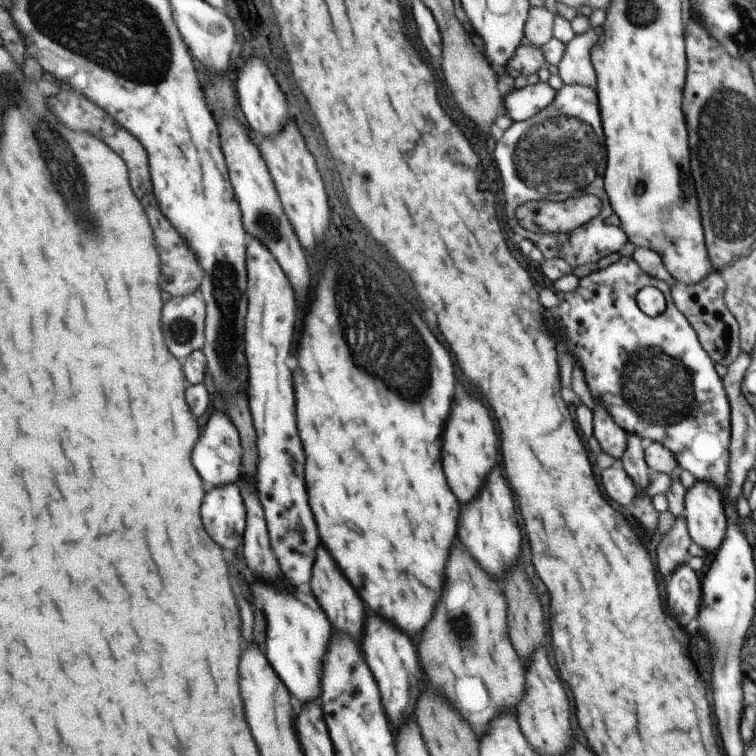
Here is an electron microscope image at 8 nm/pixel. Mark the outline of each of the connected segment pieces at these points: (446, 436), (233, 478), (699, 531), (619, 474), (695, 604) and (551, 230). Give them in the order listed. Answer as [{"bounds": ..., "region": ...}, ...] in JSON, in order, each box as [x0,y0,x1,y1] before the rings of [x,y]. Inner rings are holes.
[{"bounds":[443,394,497,504],"region":[[[469,394],[455,398],[455,406],[451,406],[451,418],[447,418],[447,430],[443,430],[443,470],[447,470],[447,482],[451,482],[451,490],[455,490],[455,498],[459,498],[459,502],[465,504],[477,496],[487,472],[495,464],[495,458],[497,458],[497,436],[487,408],[475,396]]]},{"bounds":[195,410,243,486],"region":[[[215,410],[213,416],[209,418],[203,438],[199,440],[199,446],[195,446],[195,468],[199,468],[199,474],[203,474],[203,480],[217,486],[225,484],[239,484],[243,478],[243,438],[239,432],[239,426],[235,426],[233,418],[227,412]]]},{"bounds":[685,482,727,556],"region":[[[697,482],[685,494],[685,520],[691,540],[705,550],[707,556],[715,554],[725,538],[727,518],[723,516],[721,494],[709,482]]]},{"bounds":[599,468,639,506],"region":[[[617,468],[601,470],[599,482],[601,482],[607,498],[611,498],[611,502],[615,502],[619,506],[633,504],[635,498],[639,498],[639,488],[635,486],[635,480],[631,480],[631,476],[627,476],[627,472],[623,472],[621,468],[619,470]]]},{"bounds":[665,564,701,626],"region":[[[681,564],[675,568],[675,578],[671,578],[671,582],[665,580],[665,584],[669,592],[665,594],[667,608],[671,610],[677,624],[685,626],[697,616],[701,600],[701,582],[687,564]]]},{"bounds":[517,194,603,234],"region":[[[581,194],[563,202],[525,202],[517,206],[517,222],[535,234],[571,234],[591,218],[599,218],[603,202],[597,196]]]}]

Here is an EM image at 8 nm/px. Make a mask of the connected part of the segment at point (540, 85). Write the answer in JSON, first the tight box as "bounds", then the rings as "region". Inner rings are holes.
{"bounds":[507,80,555,122],"region":[[[531,80],[531,84],[527,84],[525,88],[517,90],[515,94],[507,94],[507,116],[513,122],[525,122],[529,118],[533,118],[535,114],[539,114],[543,108],[547,108],[553,98],[555,98],[555,90],[551,90],[551,86],[547,86],[547,82],[539,82],[539,80]]]}

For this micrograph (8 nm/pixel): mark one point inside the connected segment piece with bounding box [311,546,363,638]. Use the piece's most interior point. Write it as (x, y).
(343, 606)

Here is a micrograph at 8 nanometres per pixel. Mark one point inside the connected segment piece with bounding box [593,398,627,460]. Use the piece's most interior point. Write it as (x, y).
(613, 441)

